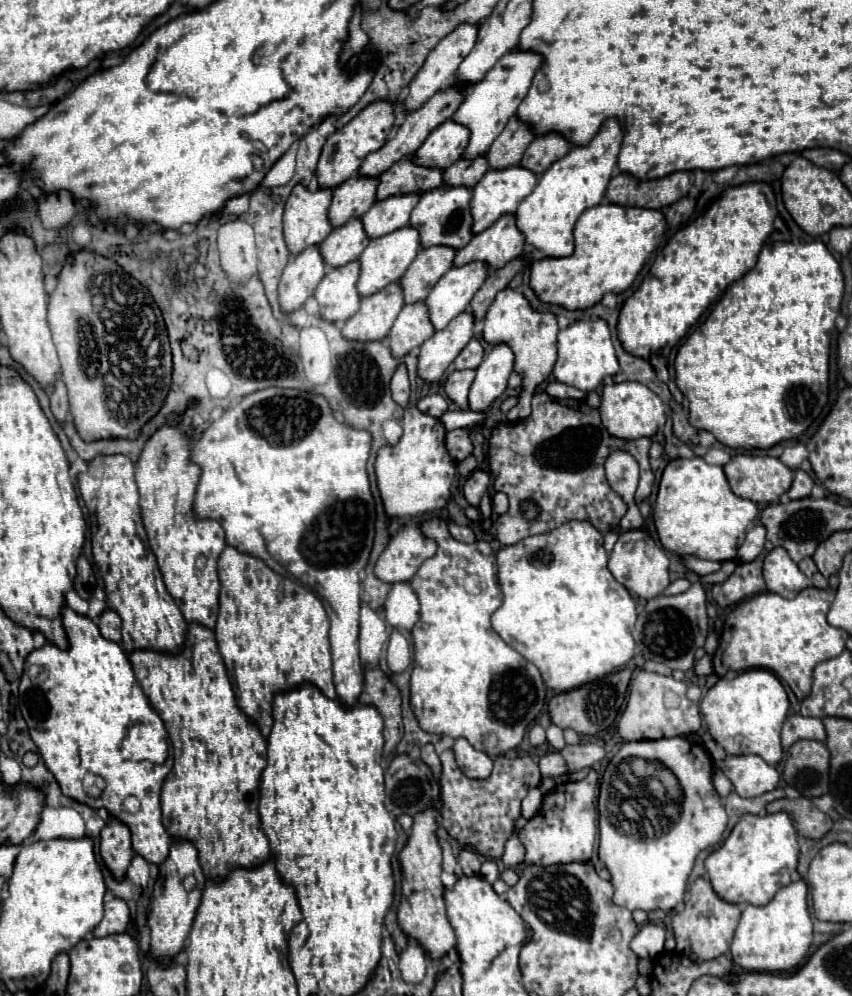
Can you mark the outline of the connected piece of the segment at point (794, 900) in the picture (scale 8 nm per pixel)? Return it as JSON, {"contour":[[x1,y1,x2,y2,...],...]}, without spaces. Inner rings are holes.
{"contour":[[802,880,782,888,766,906,746,904,730,944,734,964,744,972,788,972,798,968,812,944,812,920,806,904,808,888]]}

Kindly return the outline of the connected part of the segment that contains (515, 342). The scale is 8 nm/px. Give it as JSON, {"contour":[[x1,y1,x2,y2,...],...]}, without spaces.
{"contour":[[504,288,496,294,492,306,484,316,482,336,488,344,506,344,514,352,514,372,522,376,522,392,518,404,508,412,508,420,522,420,530,412,530,400,536,388,548,380,556,362,556,334,558,324,554,314,538,314,530,308,528,300,522,294,516,294,512,288]]}

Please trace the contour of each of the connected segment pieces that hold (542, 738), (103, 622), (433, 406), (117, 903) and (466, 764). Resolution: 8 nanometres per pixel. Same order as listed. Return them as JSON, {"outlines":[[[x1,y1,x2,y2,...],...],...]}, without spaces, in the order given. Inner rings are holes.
{"outlines":[[[534,724,530,728,530,734,528,734,528,740,532,746,542,746,546,742,546,730,540,726,540,724]],[[106,610,102,616,100,616,100,632,104,638,108,640,114,640,114,642,120,642,120,626,122,626,122,620,116,612,112,610]],[[442,394,427,395,417,403,417,408,424,414,430,414,434,418,440,418,448,410,448,399]],[[112,898,104,904,104,918,94,928,94,936,110,936,110,934,126,932,128,920,130,920,130,912,126,902,120,898]],[[458,738,452,750,454,750,454,756,456,756,456,762,458,762,460,770,468,778,484,780,484,778,490,776,490,772,492,772,492,758,486,752,480,752,480,750,472,748,470,742,464,740,464,738]]]}

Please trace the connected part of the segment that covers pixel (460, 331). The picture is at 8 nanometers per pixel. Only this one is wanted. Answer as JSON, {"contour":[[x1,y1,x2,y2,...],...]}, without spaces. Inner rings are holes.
{"contour":[[462,312,444,328,442,332,436,332,430,336,422,346,418,354,418,376,426,382,438,382,448,366,454,362,454,358,462,352,462,348,472,338,472,314]]}

